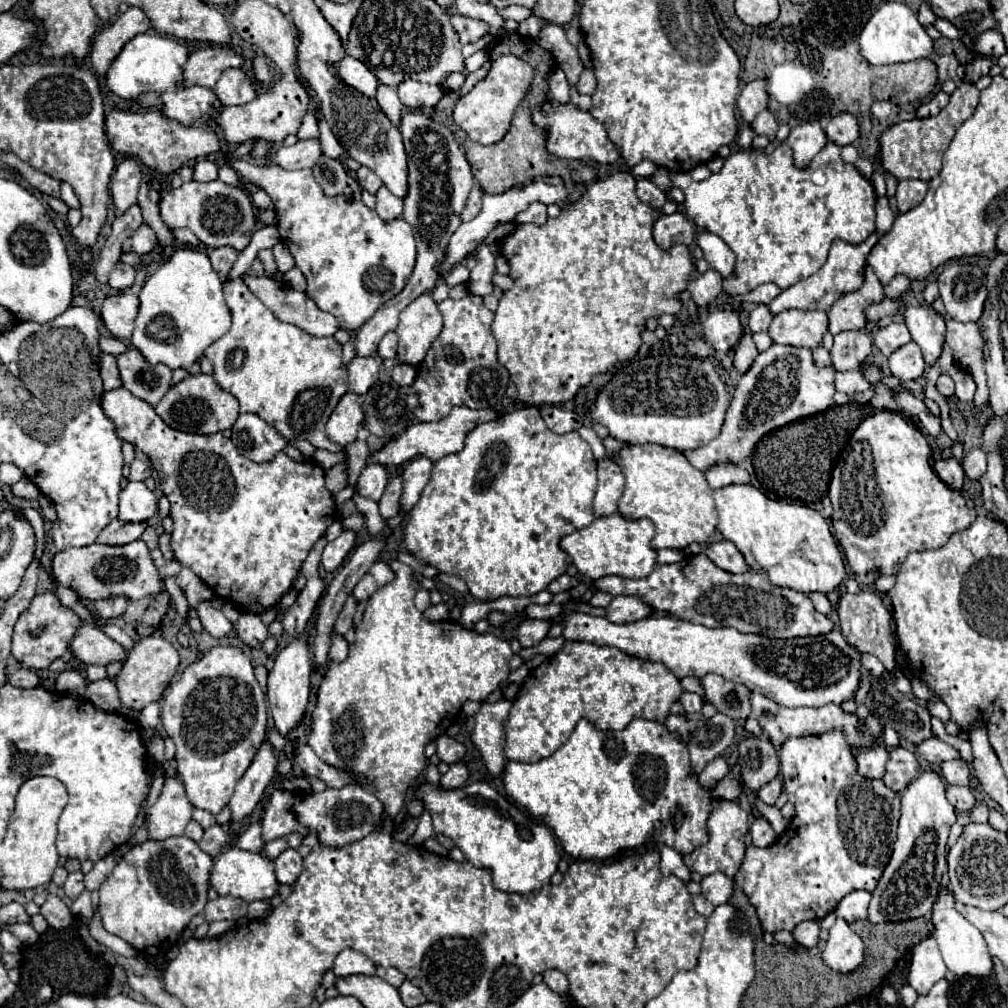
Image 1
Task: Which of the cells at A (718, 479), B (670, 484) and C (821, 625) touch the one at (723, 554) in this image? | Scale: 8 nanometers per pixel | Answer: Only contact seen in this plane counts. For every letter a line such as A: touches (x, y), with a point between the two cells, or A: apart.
A: apart
B: touches (694, 542)
C: touches (715, 563)

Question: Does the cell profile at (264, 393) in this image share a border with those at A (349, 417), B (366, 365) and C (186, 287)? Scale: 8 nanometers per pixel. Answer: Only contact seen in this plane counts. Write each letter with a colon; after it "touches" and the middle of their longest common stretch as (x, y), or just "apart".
A: touches (327, 421)
B: touches (347, 380)
C: touches (229, 316)

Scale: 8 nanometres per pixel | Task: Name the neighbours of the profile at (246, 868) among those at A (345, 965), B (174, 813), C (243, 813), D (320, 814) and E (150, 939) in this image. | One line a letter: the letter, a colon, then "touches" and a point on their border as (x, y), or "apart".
A: apart
B: apart
C: apart
D: apart
E: touches (210, 872)

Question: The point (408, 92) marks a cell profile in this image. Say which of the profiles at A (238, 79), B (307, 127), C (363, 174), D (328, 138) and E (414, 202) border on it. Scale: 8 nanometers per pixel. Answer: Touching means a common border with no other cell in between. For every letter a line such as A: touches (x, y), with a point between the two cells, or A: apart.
A: apart
B: apart
C: apart
D: apart
E: touches (416, 109)

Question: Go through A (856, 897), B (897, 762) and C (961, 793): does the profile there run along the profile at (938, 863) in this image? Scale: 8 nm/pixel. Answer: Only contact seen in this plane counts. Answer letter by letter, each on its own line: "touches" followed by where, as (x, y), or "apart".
A: touches (868, 906)
B: touches (909, 781)
C: touches (949, 801)

